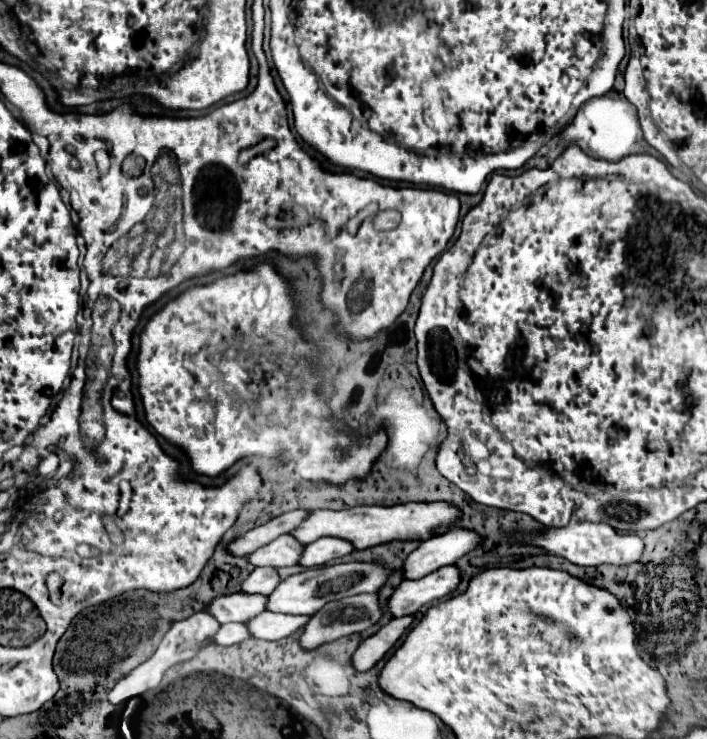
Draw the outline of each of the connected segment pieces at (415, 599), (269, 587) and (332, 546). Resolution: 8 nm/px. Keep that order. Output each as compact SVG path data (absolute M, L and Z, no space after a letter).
M456 565L440 567L438 571L428 573L422 579L404 581L388 601L390 611L394 613L394 617L412 615L420 607L430 605L432 601L438 601L448 593L456 591L460 581L462 581L462 575Z
M256 567L250 577L242 583L242 591L246 593L262 593L262 595L270 595L278 583L280 583L280 575L276 567Z
M322 537L322 539L316 539L314 543L310 543L304 549L300 565L304 565L304 567L320 567L320 565L326 565L328 561L350 555L352 551L354 551L354 545L350 541L346 541L346 539Z

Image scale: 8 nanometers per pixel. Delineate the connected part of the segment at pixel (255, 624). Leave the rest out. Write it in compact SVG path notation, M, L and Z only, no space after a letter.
M264 611L256 615L256 619L248 621L248 627L256 639L278 641L294 635L308 621L310 621L310 615L286 615L286 613Z

